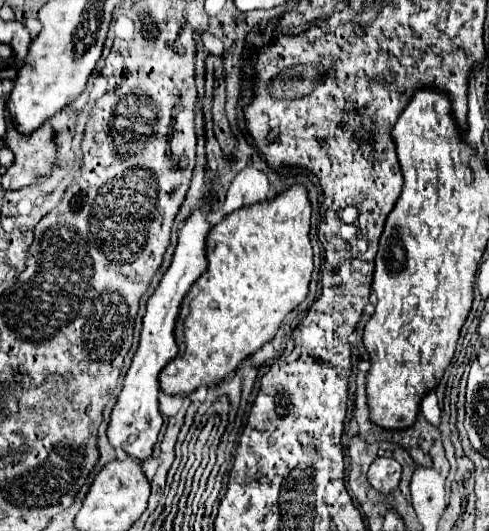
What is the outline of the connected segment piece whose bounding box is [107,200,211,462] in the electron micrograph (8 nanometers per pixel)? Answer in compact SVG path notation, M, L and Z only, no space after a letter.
M205 200L203 206L199 210L195 210L189 216L189 220L183 224L183 228L179 230L179 242L177 242L173 262L171 262L169 270L165 272L165 276L161 278L153 296L147 300L147 312L143 318L143 334L139 340L139 348L133 356L133 364L125 376L123 390L119 392L117 404L113 406L113 412L111 412L111 422L107 428L107 438L109 438L111 446L121 448L127 456L133 456L141 462L151 456L159 430L161 430L161 424L163 424L163 416L159 412L159 402L157 402L159 372L179 352L173 330L175 330L175 320L179 314L181 298L189 292L189 286L193 286L193 282L205 270L205 238L211 228L207 224L209 212L211 212L211 206L209 206L209 200Z

